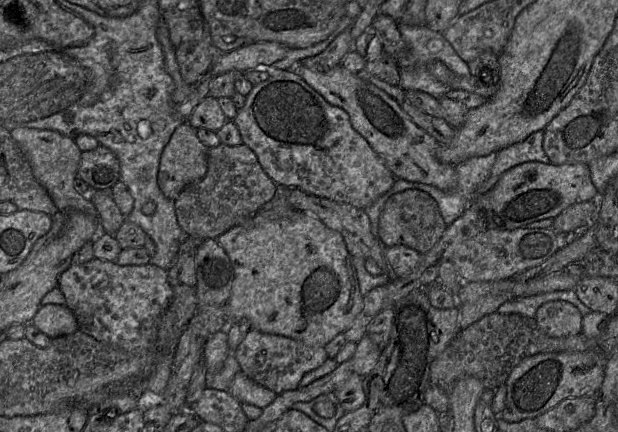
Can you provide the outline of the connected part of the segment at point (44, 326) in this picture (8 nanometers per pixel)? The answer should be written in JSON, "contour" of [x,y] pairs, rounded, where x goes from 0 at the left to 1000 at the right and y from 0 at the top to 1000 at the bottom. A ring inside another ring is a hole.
{"contour":[[[91,704],[65,708],[50,750],[83,785],[118,773],[128,764],[120,725],[108,708]]]}

